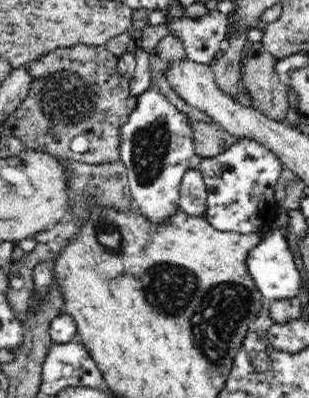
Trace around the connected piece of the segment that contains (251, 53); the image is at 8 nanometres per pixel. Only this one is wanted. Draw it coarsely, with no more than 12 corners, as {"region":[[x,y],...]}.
{"region":[[261,42],[248,44],[242,83],[251,107],[283,122],[285,77]]}

